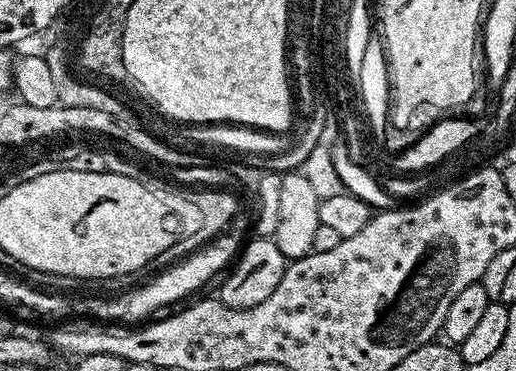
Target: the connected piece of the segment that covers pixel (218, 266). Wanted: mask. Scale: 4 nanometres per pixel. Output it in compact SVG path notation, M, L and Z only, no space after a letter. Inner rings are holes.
M231 226L225 233L219 234L194 254L187 255L185 259L174 263L173 266L159 271L153 278L146 281L148 283L126 290L117 297L92 300L90 311L94 315L91 316L98 321L117 321L123 325L138 325L158 313L153 313L153 311L158 311L161 307L166 307L169 303L174 303L177 299L182 299L185 295L200 290L217 271L225 272L231 266L235 256L239 254L244 238L242 239L241 229L236 226Z

